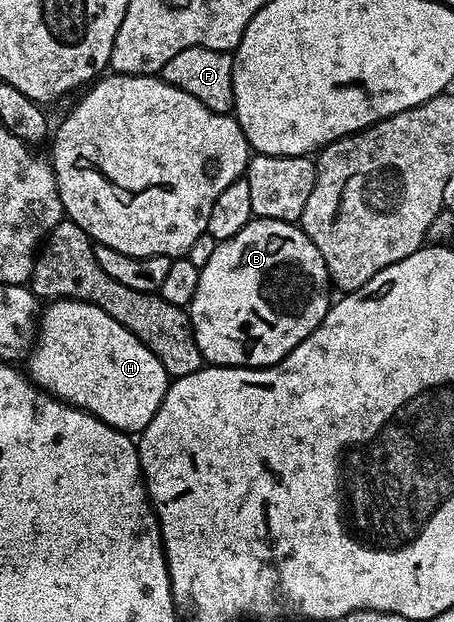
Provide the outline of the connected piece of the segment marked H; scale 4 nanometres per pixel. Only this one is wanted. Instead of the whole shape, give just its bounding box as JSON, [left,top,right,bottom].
[29,298,169,436]

